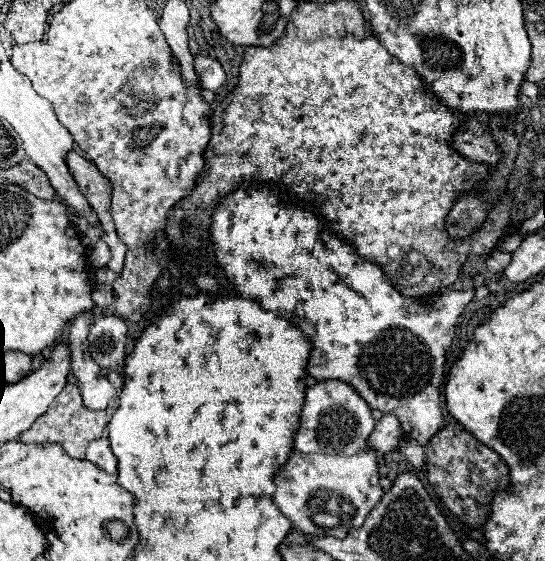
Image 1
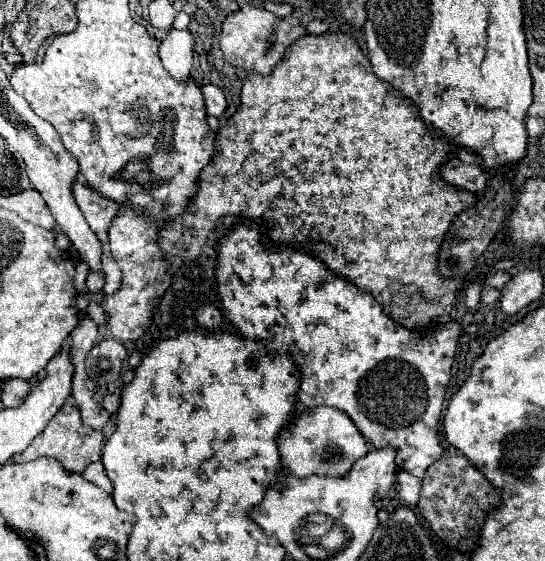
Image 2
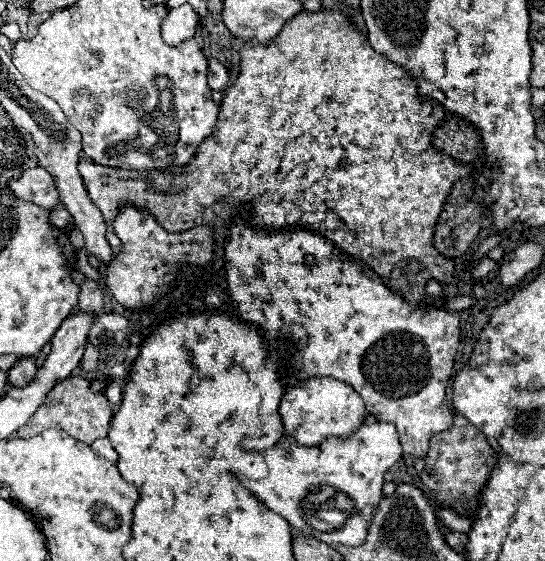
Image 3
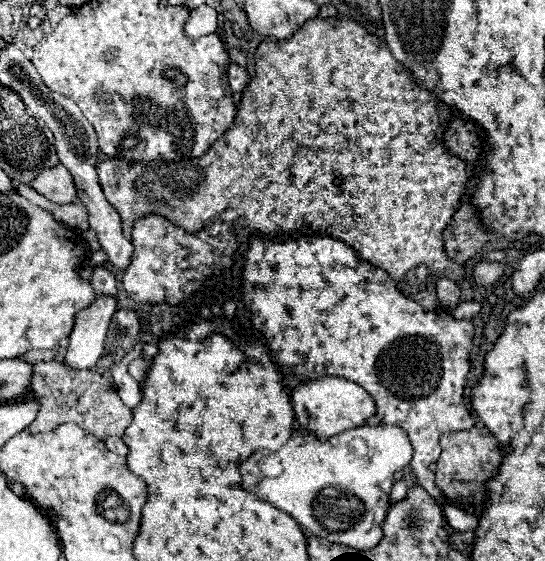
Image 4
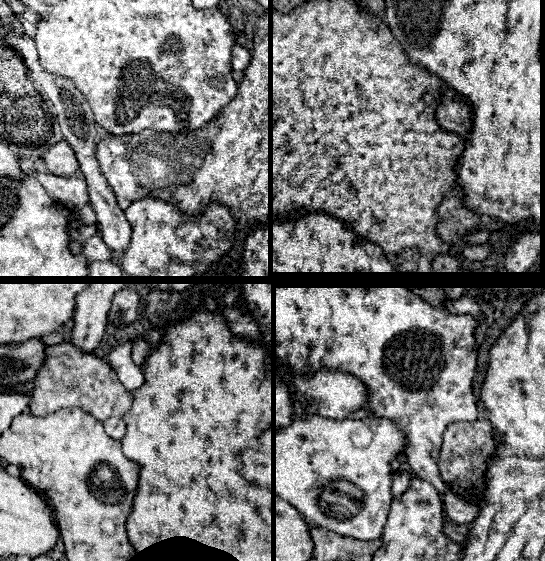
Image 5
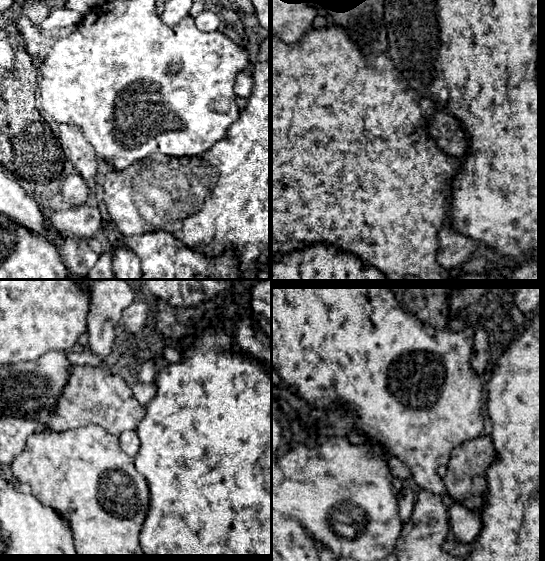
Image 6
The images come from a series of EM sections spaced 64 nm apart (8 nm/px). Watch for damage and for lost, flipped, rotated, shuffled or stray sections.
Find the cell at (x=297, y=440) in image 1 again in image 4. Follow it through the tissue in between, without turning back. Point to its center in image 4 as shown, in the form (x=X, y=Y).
(x=327, y=408)

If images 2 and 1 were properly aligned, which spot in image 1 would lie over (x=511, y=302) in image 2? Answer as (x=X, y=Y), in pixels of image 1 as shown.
(x=514, y=271)

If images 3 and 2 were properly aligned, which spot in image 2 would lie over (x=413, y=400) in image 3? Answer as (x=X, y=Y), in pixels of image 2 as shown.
(x=408, y=429)

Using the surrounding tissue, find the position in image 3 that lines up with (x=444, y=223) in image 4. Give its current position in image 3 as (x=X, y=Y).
(x=428, y=221)

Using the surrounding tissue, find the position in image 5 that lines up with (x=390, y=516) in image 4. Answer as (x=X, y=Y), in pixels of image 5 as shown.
(x=392, y=508)

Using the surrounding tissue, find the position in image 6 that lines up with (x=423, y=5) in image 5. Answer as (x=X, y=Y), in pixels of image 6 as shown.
(x=422, y=30)

